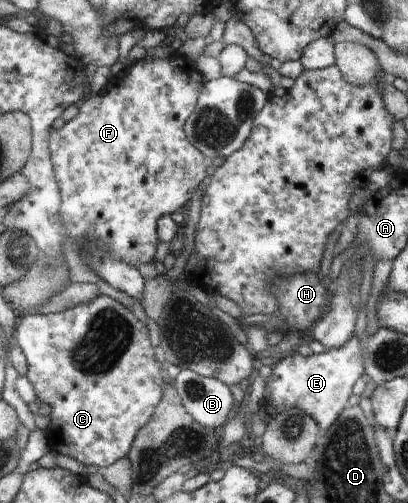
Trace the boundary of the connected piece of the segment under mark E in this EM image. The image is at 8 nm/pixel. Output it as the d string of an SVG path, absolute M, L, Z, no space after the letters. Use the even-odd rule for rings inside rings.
M356 334L338 350L327 350L321 354L303 356L300 353L283 358L273 368L266 382L268 399L265 403L276 412L298 408L307 412L319 424L319 432L326 432L340 418L340 412L347 407L352 394L352 386L360 377L364 377L366 365L362 346Z

